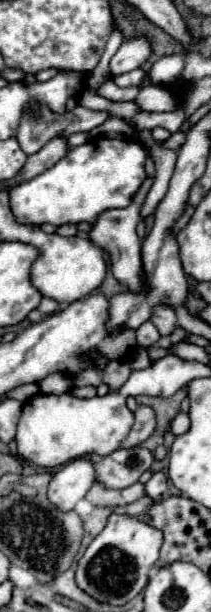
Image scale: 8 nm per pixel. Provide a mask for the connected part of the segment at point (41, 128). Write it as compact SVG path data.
M33 100L25 104L17 132L17 142L25 154L35 154L37 150L41 150L41 146L45 146L45 142L49 142L55 136L89 132L105 120L105 112L95 112L79 104L71 112L65 110L61 114L53 114L49 106Z

